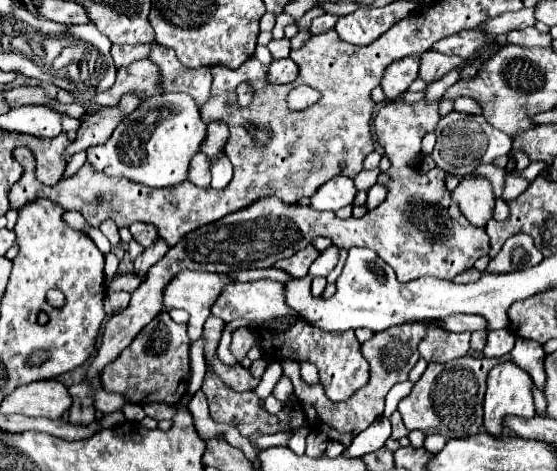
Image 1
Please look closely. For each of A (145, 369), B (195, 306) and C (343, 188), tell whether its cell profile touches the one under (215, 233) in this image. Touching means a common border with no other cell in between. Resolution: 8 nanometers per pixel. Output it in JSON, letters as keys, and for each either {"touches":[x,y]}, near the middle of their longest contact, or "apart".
{"A":{"touches":[129,344]},"B":{"touches":[190,270]},"C":{"touches":[321,210]}}

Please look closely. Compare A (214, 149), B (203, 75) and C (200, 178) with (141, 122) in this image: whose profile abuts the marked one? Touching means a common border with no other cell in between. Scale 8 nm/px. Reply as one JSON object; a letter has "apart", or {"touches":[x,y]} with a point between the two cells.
{"A":{"touches":[203,138]},"B":{"touches":[185,93]},"C":{"touches":[189,164]}}

